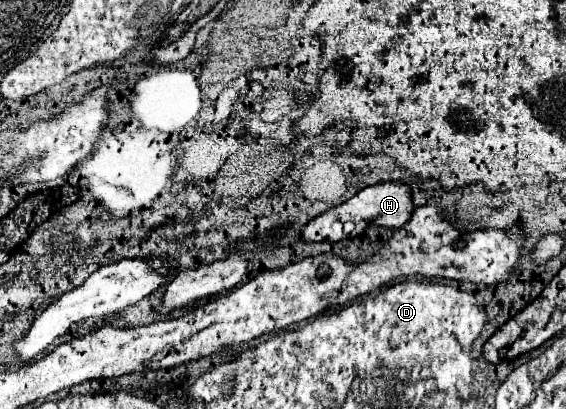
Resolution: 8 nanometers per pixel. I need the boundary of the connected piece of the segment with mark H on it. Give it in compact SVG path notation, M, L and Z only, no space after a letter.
M398 180L382 182L382 184L374 184L360 190L356 196L352 196L344 204L338 204L328 212L320 214L318 218L314 218L312 222L308 222L302 238L306 242L338 242L338 240L354 238L362 234L370 224L384 226L384 228L402 228L410 220L412 212L414 212L414 204L412 204L410 186Z

